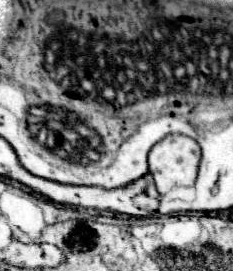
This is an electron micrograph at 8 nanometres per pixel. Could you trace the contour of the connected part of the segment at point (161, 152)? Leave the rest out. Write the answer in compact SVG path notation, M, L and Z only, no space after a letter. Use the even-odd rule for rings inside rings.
M168 135L148 153L148 167L158 193L174 187L190 187L196 181L200 163L198 143L186 135Z

